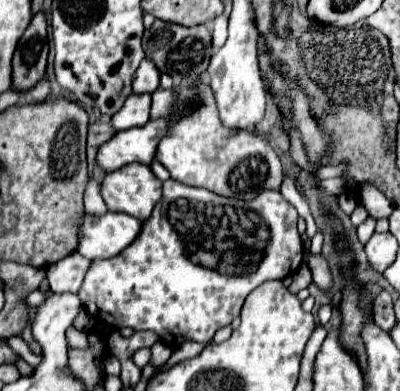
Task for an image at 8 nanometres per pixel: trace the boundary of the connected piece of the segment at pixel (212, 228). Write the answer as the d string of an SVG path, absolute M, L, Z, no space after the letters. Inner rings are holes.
M167 180L163 184L163 198L159 200L159 204L155 206L151 218L147 222L143 222L143 230L141 230L141 236L137 236L137 240L125 248L119 256L115 258L109 258L109 260L95 260L85 276L85 282L79 290L79 298L85 306L85 310L99 322L109 328L133 328L135 332L139 330L151 330L155 332L163 344L169 344L171 348L177 348L181 346L183 342L187 340L197 340L197 342L209 342L213 338L213 334L223 328L223 326L229 326L233 322L233 318L239 316L241 312L241 306L247 298L247 294L251 290L255 290L259 284L267 282L267 280L283 280L285 276L291 276L299 270L301 266L301 258L303 258L303 240L297 232L297 210L281 196L281 192L273 192L273 190L267 190L267 192L261 192L261 196L257 196L255 200L237 200L237 198L223 198L219 194L213 194L205 188L193 188L193 186L185 186L181 182L175 182L175 180ZM203 234L217 234L213 240L205 240L205 248L203 248Z

